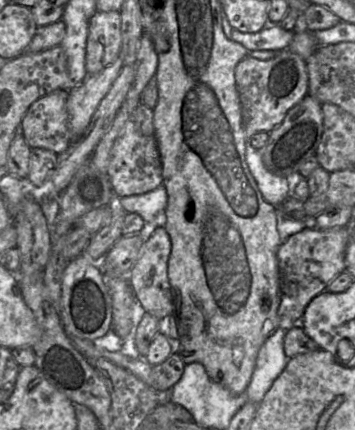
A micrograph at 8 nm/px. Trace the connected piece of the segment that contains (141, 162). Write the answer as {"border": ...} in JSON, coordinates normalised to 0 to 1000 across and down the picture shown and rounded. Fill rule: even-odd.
{"border":[[[394,240],[372,260],[310,353],[301,395],[330,458],[392,453],[456,430],[456,377],[434,309],[431,258]]]}

